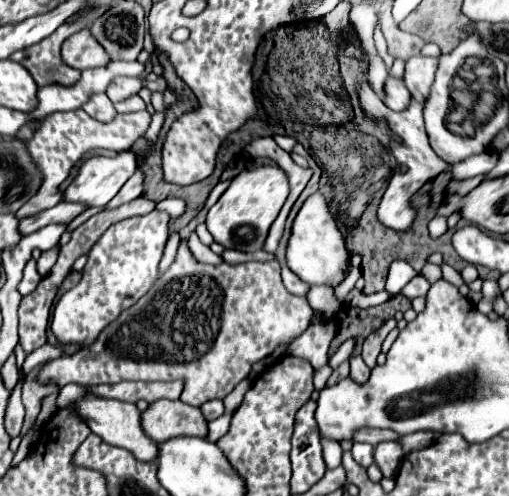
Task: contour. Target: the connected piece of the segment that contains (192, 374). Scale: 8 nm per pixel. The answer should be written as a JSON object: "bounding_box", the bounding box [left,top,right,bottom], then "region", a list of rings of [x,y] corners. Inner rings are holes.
{"bounding_box":[40,239,312,407],"region":[[[182,239],[174,263],[152,285],[152,289],[116,321],[112,321],[98,339],[82,351],[48,361],[40,371],[40,381],[54,385],[100,385],[120,381],[174,381],[184,379],[180,401],[202,407],[212,399],[224,399],[242,379],[248,377],[252,365],[272,355],[280,345],[292,343],[310,325],[312,307],[304,297],[286,291],[278,261],[260,263],[246,261],[240,265],[206,265],[196,261],[188,249],[188,239]]]}

